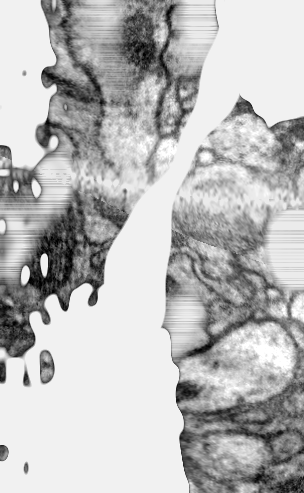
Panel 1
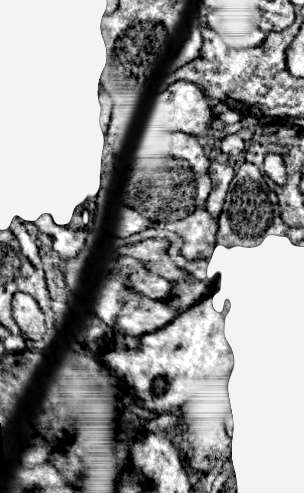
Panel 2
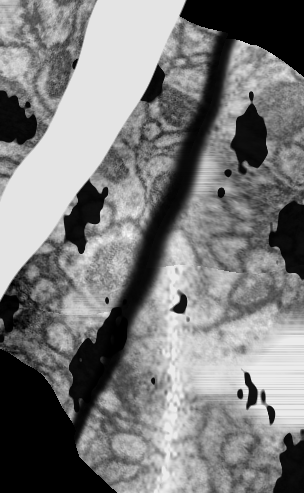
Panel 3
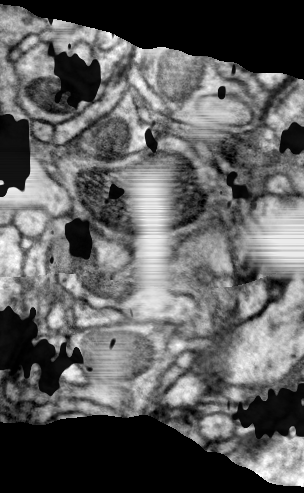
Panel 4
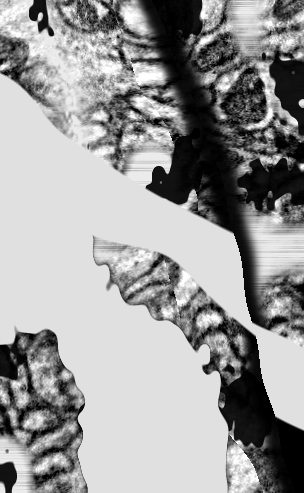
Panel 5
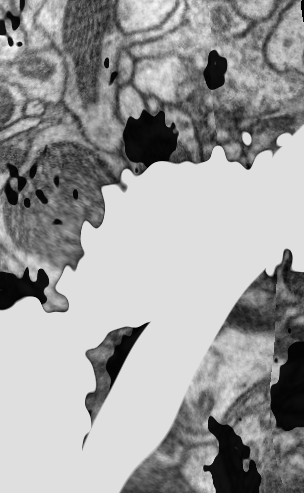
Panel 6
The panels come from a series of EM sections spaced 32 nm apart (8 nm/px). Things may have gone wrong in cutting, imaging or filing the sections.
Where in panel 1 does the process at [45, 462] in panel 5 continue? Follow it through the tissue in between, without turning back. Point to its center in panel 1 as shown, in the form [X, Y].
[286, 444]

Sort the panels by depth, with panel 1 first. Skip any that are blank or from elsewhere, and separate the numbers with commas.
1, 2, 4, 6, 3, 5

